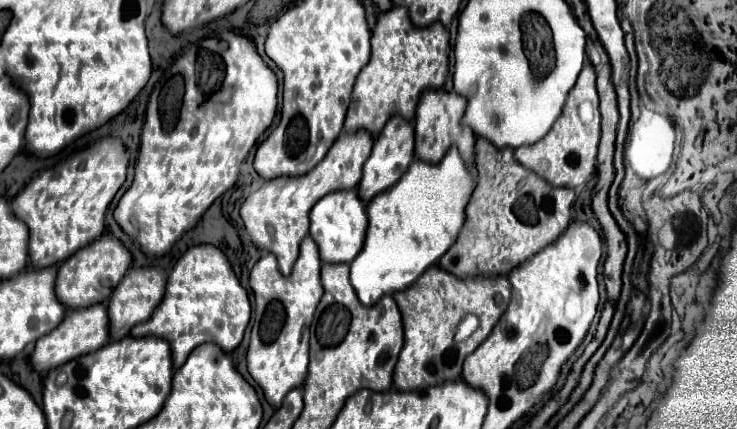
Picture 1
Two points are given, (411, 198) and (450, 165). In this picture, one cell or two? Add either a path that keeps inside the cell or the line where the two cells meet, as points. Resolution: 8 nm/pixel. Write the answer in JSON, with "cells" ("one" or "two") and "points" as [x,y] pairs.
{"cells":"one","points":[[434,189]]}

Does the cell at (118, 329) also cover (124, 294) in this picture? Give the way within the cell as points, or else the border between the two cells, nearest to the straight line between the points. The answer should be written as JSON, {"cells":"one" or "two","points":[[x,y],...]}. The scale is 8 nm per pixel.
{"cells":"one","points":[[120,319],[115,298]]}

